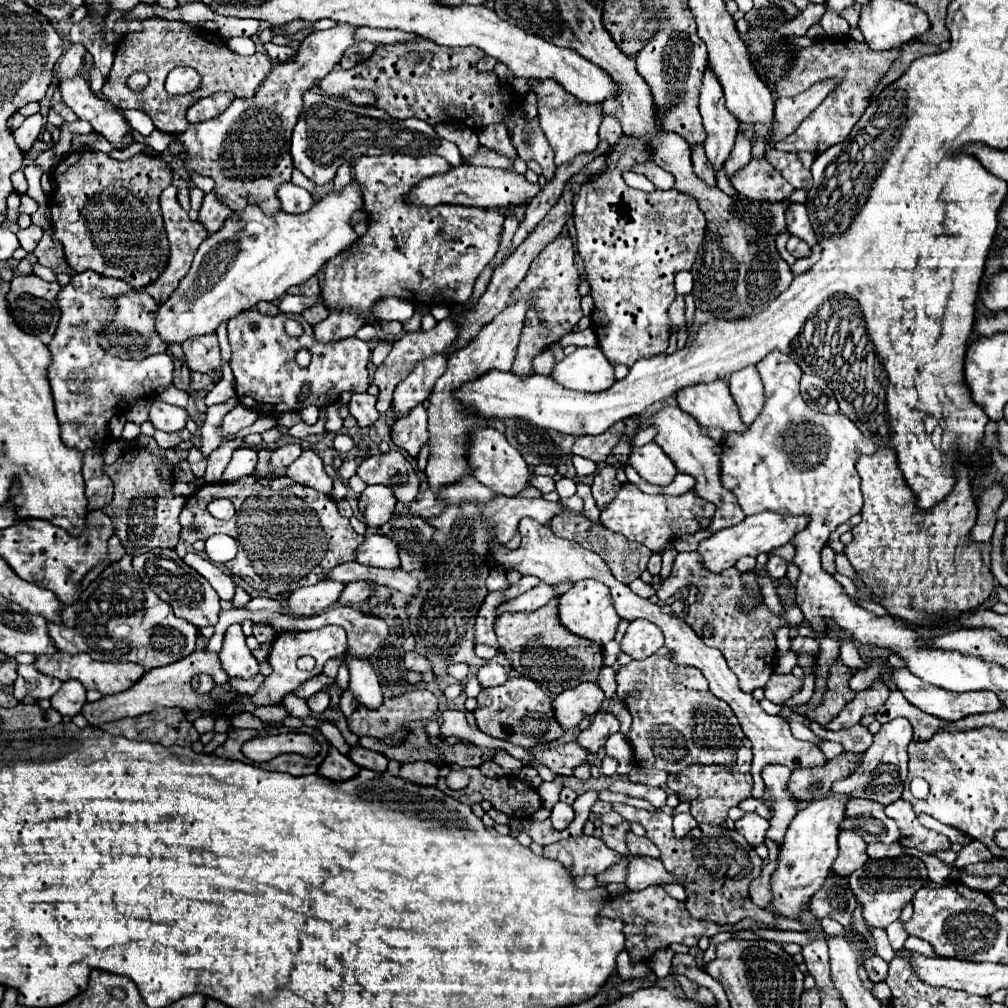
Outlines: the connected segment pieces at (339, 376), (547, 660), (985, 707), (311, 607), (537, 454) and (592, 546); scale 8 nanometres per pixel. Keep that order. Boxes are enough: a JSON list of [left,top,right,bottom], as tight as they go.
[[228,309,368,415],[494,597,602,695],[892,667,1002,721],[288,579,344,617],[504,423,576,477],[550,515,652,583]]

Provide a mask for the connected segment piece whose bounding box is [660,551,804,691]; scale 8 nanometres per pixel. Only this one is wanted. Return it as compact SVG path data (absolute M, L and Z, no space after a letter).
M698 551L678 553L676 561L674 561L674 567L672 567L672 573L666 581L662 581L660 589L680 589L680 587L688 587L692 583L698 587L698 591L704 597L702 597L702 601L696 601L688 607L688 613L686 613L684 621L696 631L696 635L708 647L716 647L716 649L722 651L724 659L728 661L728 667L736 673L742 691L754 691L758 687L764 687L764 683L768 681L768 675L772 675L772 671L774 671L774 657L776 657L774 631L776 631L776 627L780 627L780 625L800 625L804 621L804 615L802 615L800 607L796 607L796 603L790 603L790 601L784 599L790 591L790 583L784 583L776 589L780 601L786 607L786 613L782 617L772 615L762 605L762 601L756 607L756 611L738 613L736 611L736 601L738 601L738 597L744 595L740 571L736 567L730 567L722 573L710 573L702 565L702 559L700 559Z

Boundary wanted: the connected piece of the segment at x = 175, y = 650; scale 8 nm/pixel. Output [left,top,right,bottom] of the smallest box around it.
[50,555,198,669]

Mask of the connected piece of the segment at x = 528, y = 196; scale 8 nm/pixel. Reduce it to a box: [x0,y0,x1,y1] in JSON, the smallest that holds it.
[408,163,540,209]

